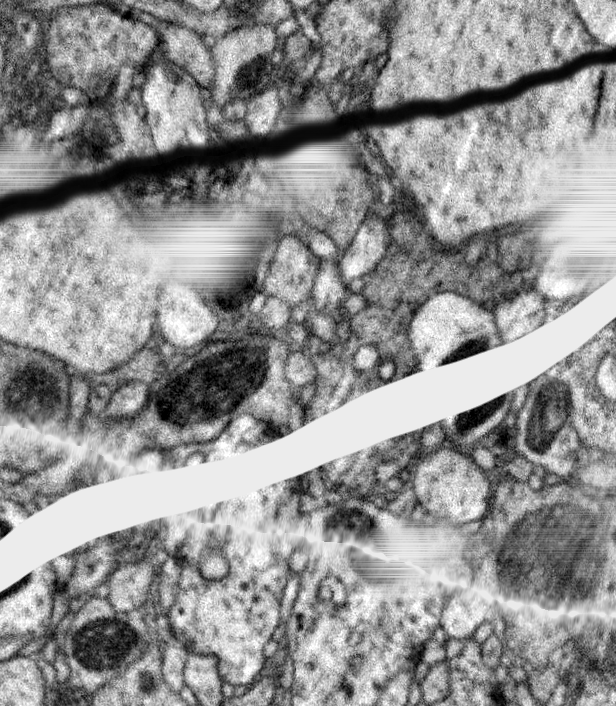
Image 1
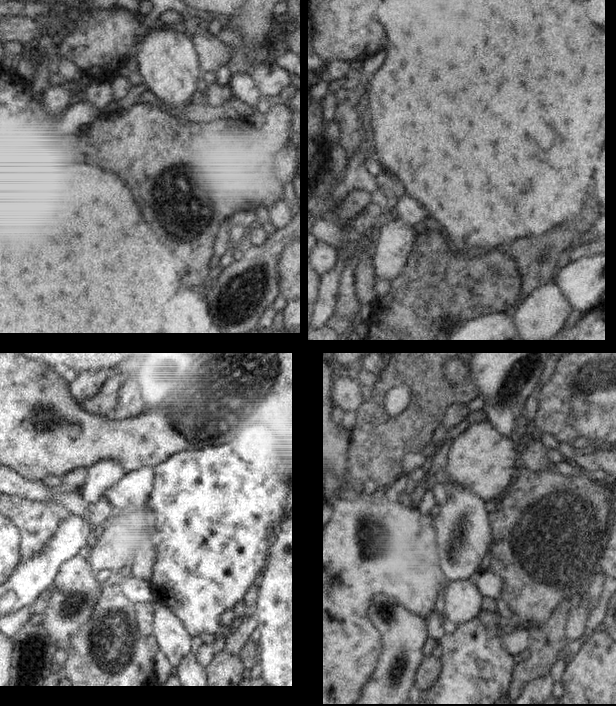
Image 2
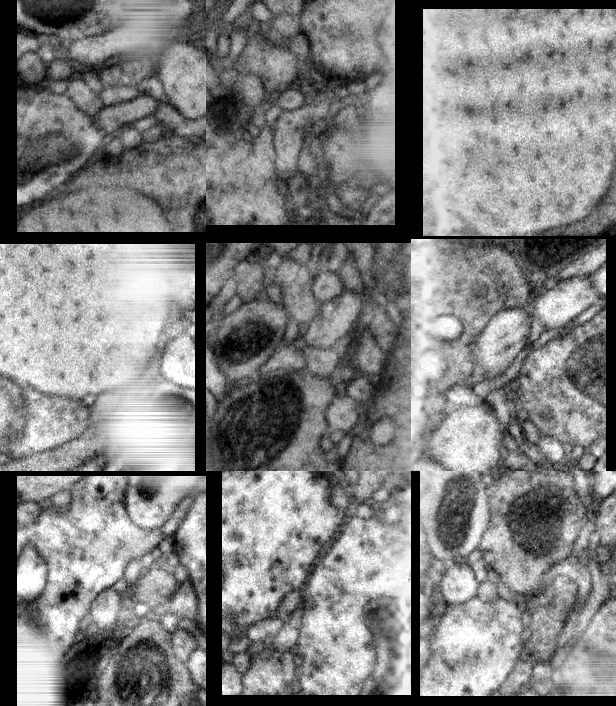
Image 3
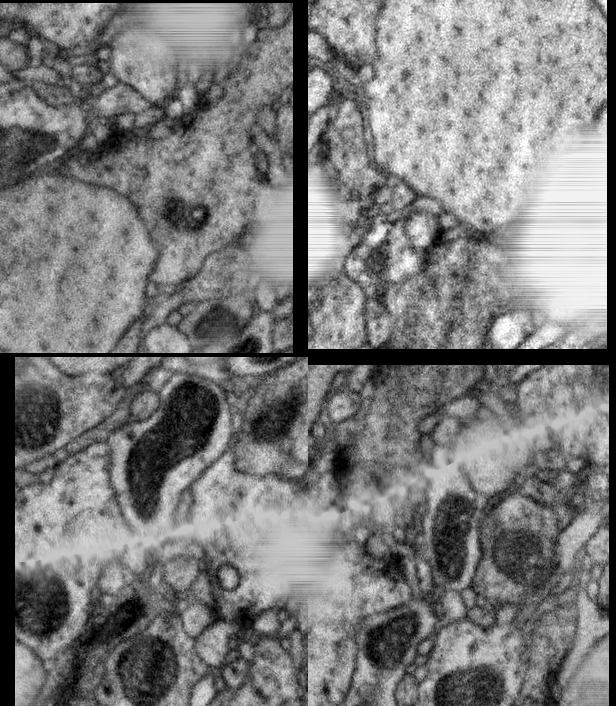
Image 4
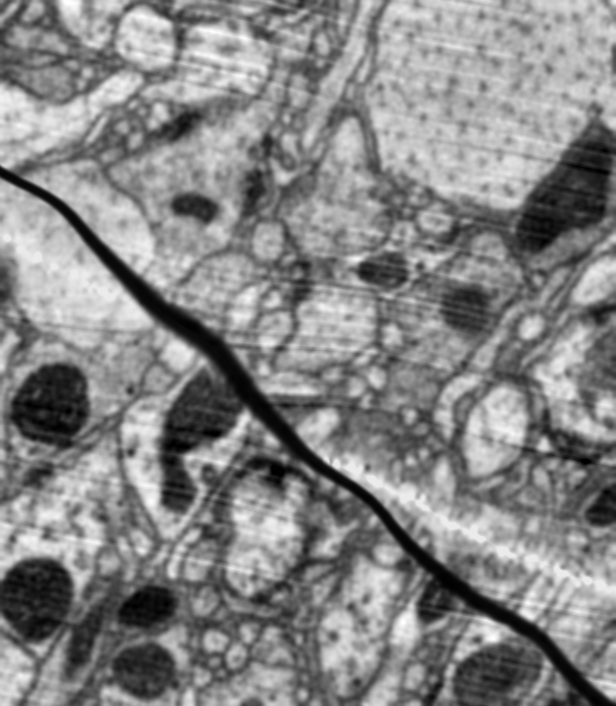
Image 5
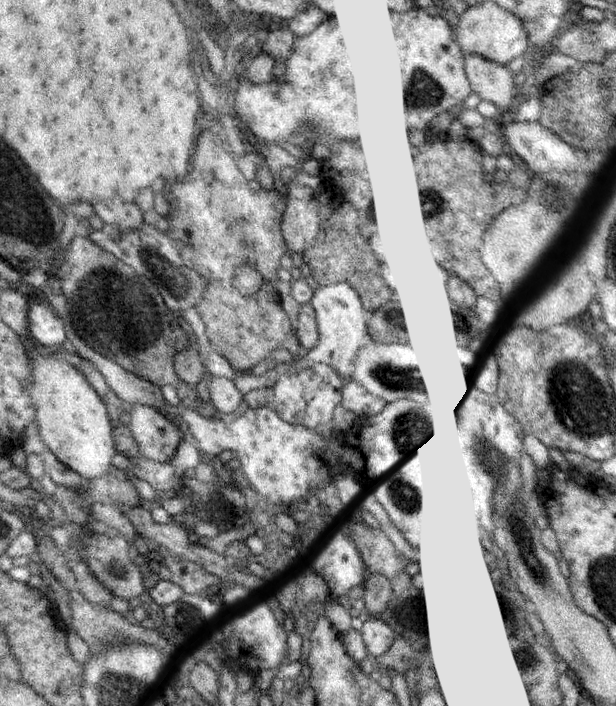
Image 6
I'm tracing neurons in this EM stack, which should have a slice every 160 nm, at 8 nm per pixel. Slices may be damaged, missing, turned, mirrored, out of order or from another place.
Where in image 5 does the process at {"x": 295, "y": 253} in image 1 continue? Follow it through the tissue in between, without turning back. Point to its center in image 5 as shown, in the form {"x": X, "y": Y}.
{"x": 269, "y": 242}

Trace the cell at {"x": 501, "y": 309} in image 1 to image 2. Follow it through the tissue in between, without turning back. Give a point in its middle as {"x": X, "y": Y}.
{"x": 540, "y": 317}

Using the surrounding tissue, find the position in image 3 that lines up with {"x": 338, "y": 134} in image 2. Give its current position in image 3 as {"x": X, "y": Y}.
{"x": 334, "y": 150}

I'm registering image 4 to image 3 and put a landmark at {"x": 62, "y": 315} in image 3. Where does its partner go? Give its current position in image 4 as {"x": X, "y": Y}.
{"x": 50, "y": 300}

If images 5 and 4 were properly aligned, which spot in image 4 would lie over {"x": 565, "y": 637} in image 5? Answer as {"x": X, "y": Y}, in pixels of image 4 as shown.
{"x": 568, "y": 627}

